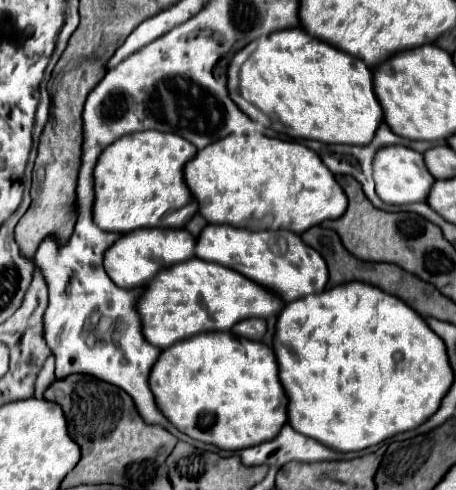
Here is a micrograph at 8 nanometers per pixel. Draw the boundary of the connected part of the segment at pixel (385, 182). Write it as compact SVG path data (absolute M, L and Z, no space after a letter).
M388 146L380 148L376 152L376 160L372 160L372 172L374 172L374 184L376 194L386 204L410 204L410 202L424 202L430 186L434 184L432 174L424 166L424 158L420 152L414 152L406 146Z

